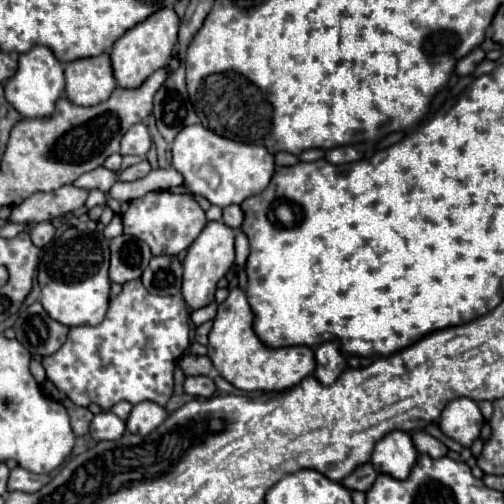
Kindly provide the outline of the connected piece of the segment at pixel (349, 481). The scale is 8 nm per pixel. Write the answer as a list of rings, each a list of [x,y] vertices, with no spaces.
[[[365,463],[361,467],[357,467],[357,471],[353,471],[349,477],[343,479],[343,487],[351,489],[351,491],[367,491],[373,481],[377,477],[377,471],[373,469],[371,463]]]

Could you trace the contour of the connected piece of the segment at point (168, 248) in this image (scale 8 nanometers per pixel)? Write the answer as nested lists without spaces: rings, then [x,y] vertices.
[[[151,191],[143,197],[129,201],[129,207],[121,219],[125,235],[133,235],[145,241],[151,247],[153,255],[171,255],[171,257],[179,255],[181,251],[187,251],[207,223],[205,211],[201,209],[201,205],[195,201],[193,195],[173,191]]]

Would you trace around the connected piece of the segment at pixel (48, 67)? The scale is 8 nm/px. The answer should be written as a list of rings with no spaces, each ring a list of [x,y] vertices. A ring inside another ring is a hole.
[[[33,47],[31,51],[21,53],[17,73],[5,83],[5,97],[23,117],[49,117],[55,111],[55,103],[63,91],[63,65],[57,61],[49,47]]]

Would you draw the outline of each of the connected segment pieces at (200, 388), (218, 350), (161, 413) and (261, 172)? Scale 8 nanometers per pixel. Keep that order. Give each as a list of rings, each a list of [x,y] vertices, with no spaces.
[[[187,377],[183,383],[185,393],[193,397],[213,397],[215,395],[215,383],[209,377]]]
[[[233,289],[229,297],[217,307],[213,329],[209,333],[209,359],[219,375],[243,391],[283,391],[297,385],[305,375],[313,373],[315,359],[311,347],[281,347],[269,349],[253,333],[253,311],[241,289]]]
[[[139,403],[127,417],[127,431],[135,435],[149,435],[149,431],[153,431],[153,427],[157,427],[165,415],[165,409],[157,407],[157,403]]]
[[[189,125],[179,131],[171,147],[173,167],[183,175],[193,195],[205,197],[217,207],[241,205],[249,195],[259,195],[275,173],[275,157],[263,145],[247,145],[219,137],[203,125]]]

